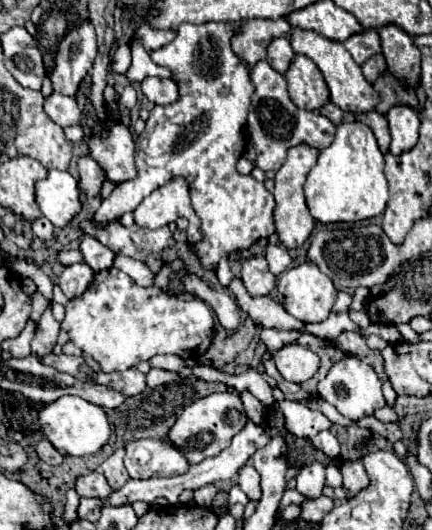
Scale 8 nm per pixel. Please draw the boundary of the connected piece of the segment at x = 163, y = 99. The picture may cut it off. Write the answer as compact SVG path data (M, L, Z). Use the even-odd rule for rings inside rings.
M146 77L142 81L142 93L148 97L148 101L156 105L170 105L180 99L178 85L172 79L160 79L160 77Z

